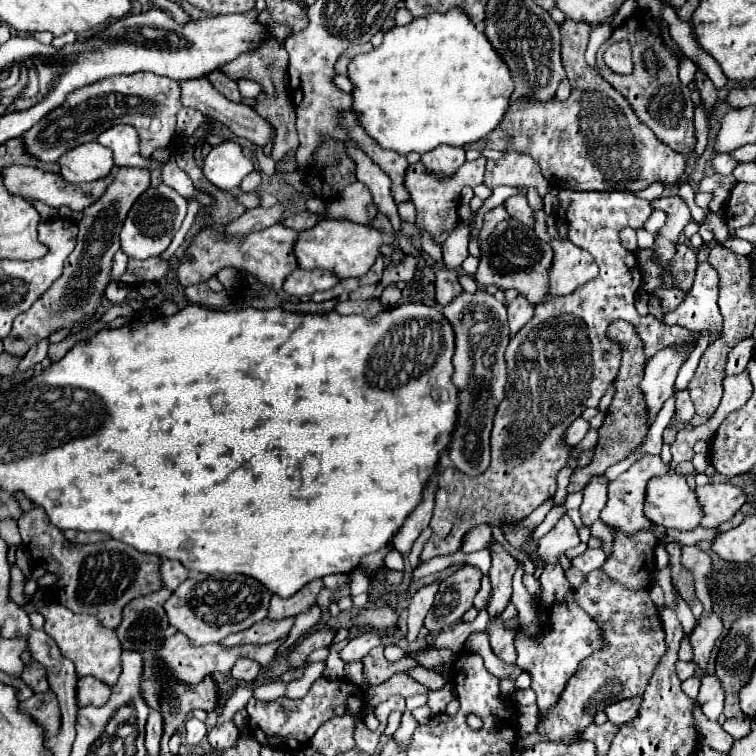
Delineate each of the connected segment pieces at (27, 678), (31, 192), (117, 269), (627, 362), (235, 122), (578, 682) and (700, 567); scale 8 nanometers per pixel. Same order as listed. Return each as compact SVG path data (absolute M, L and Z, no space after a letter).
M38 661L24 665L22 679L24 679L26 685L30 685L34 689L34 693L44 693L44 691L50 689L50 683L46 679L46 671L42 671L42 665L38 665Z
M12 165L12 167L2 169L2 177L4 177L6 189L14 195L20 195L24 199L36 199L36 201L42 201L50 207L66 205L66 207L72 207L72 211L82 211L84 207L98 201L106 193L106 187L114 181L116 171L118 169L114 167L114 171L110 171L110 175L106 175L106 179L98 179L98 183L82 183L78 187L74 187L70 183L64 183L64 179L58 173L50 173L50 171L36 169L36 167L22 167L22 165Z
M119 249L114 255L112 262L111 281L119 280L120 276L126 271L128 256Z
M614 321L608 329L608 335L616 341L622 343L624 347L624 355L622 355L622 365L620 365L620 373L616 377L616 395L608 407L606 419L602 423L602 427L598 429L600 437L598 437L598 445L596 445L596 453L590 465L574 471L574 475L570 477L570 485L568 485L568 493L580 491L584 489L584 485L594 477L594 475L602 475L608 467L624 461L626 457L630 457L646 439L650 423L646 423L646 401L642 399L642 389L640 389L640 381L644 375L644 365L646 365L646 355L644 355L644 347L642 347L642 339L640 335L634 331L634 327L626 321Z
M206 77L202 79L190 79L190 81L180 81L180 87L182 87L182 105L184 107L192 107L192 109L198 109L202 111L204 115L212 117L214 121L220 121L224 123L234 135L258 145L258 147L266 147L268 143L274 143L276 139L276 129L274 125L270 125L266 119L262 119L254 109L250 109L248 105L244 103L232 103L228 101L226 97L222 97L210 83Z
M598 569L586 575L584 583L574 589L574 599L578 599L578 605L594 621L598 621L608 645L580 663L578 671L570 677L560 701L548 711L546 717L540 717L536 733L518 733L516 744L519 747L534 745L542 739L568 743L592 723L602 703L616 703L642 695L646 683L650 681L650 673L654 673L658 659L666 651L666 635L662 629L660 613L648 591L630 591L630 587L626 589L620 583L614 583L614 579L602 575Z
M684 545L682 547L682 567L688 569L694 577L696 597L704 603L703 615L712 612L713 603L710 601L710 587L708 587L708 575L712 569L712 557L702 551L698 545Z

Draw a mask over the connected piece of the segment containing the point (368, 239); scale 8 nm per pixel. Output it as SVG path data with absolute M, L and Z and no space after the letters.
M320 219L312 229L300 233L294 253L302 269L326 269L336 273L340 279L346 279L368 273L368 269L380 257L380 247L390 245L392 241L392 233L380 231L372 225L360 225L346 219Z

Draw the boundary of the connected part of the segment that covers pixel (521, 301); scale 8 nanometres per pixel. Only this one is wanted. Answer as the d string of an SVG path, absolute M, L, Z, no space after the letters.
M518 295L512 303L508 303L508 323L510 323L510 335L514 335L520 327L524 327L534 315L534 305L526 303L526 297Z

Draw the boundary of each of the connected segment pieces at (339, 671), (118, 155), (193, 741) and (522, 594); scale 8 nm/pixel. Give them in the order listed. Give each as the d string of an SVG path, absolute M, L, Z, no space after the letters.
M340 641L338 645L332 645L332 647L330 647L330 657L326 659L326 669L324 669L324 677L330 679L330 681L336 681L336 679L342 679L342 677L344 677L344 663L340 661L338 651L340 651L346 643L348 643L348 641Z
M116 125L98 135L98 143L112 149L116 167L148 167L138 153L138 133L132 125Z
M190 717L186 721L186 741L190 745L198 745L204 739L204 735L206 735L206 725L196 717Z
M518 560L518 569L513 577L512 603L518 607L518 619L522 623L522 635L530 637L534 631L538 631L538 605L532 599L532 595L526 591L522 579L524 575L523 562Z

